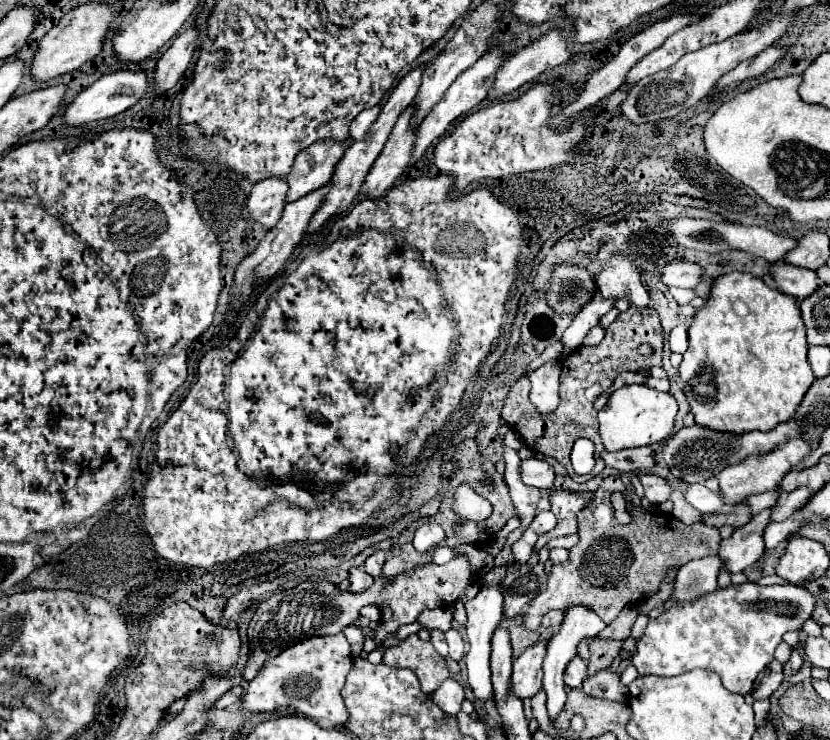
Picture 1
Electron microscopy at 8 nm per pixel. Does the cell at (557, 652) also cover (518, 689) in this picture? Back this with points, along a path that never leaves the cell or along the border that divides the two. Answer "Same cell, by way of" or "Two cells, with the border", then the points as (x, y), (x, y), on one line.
Two cells, with the border (543, 689), (542, 663), (547, 651), (547, 642), (549, 641), (549, 638)

